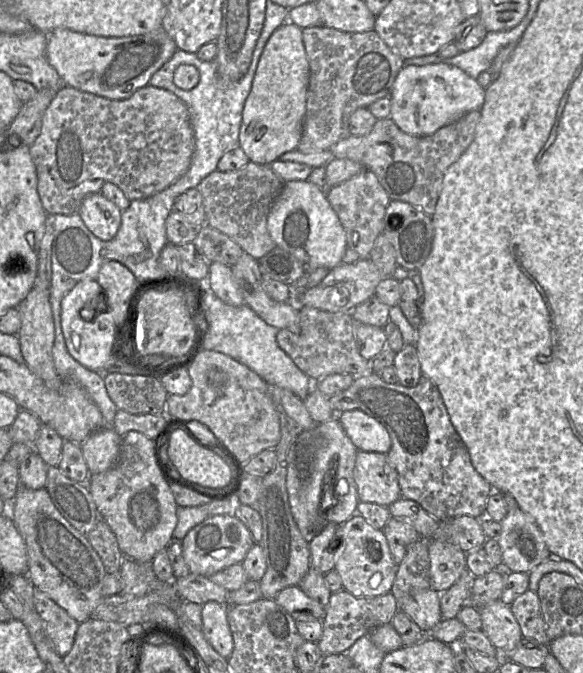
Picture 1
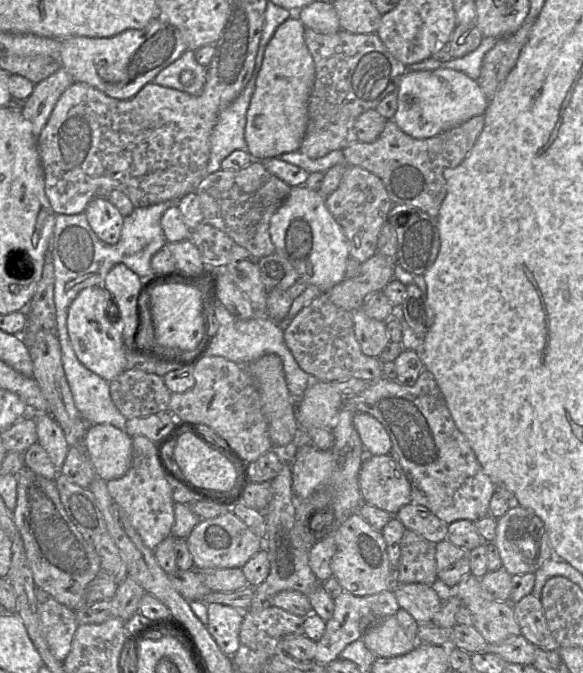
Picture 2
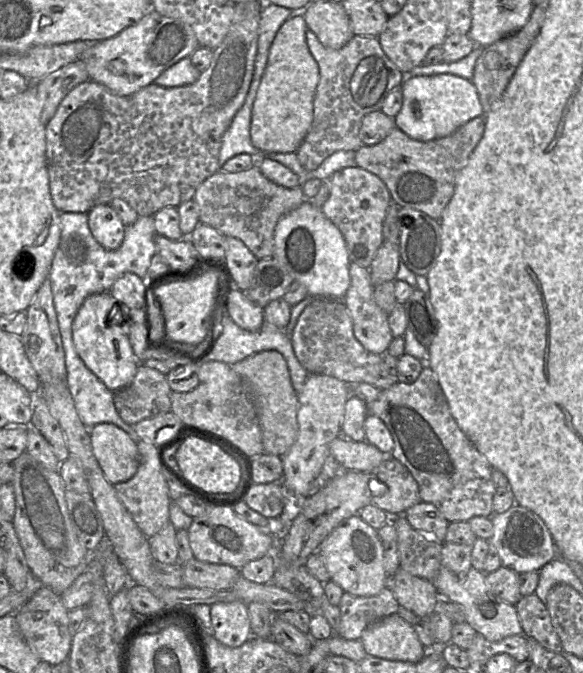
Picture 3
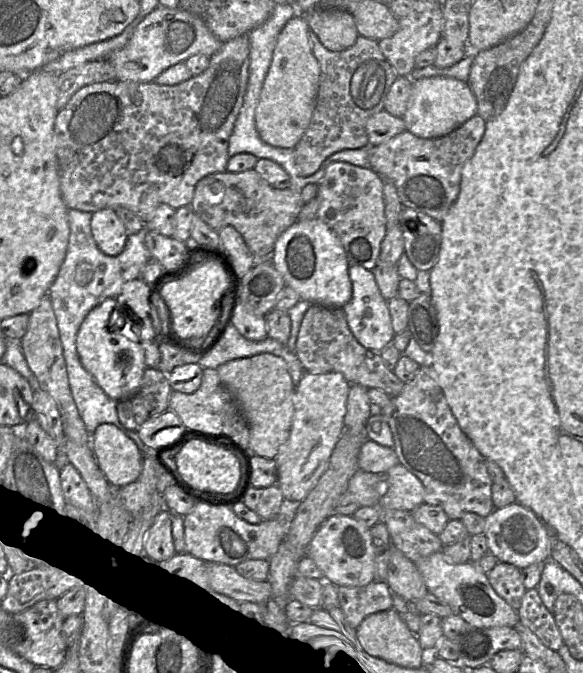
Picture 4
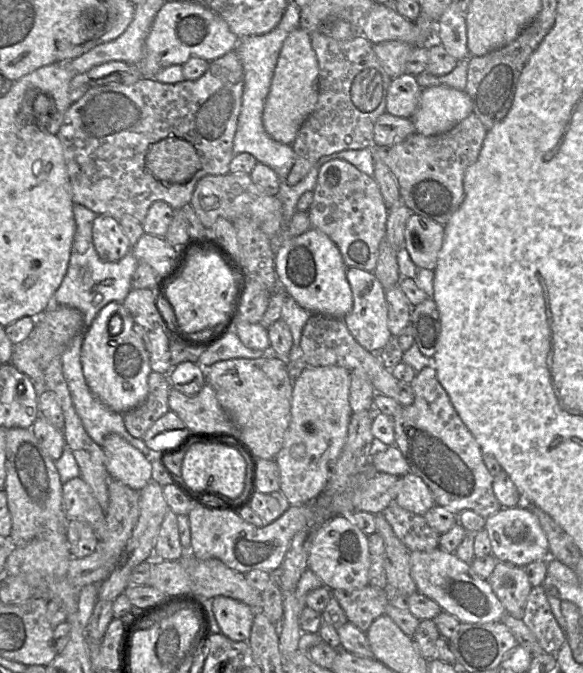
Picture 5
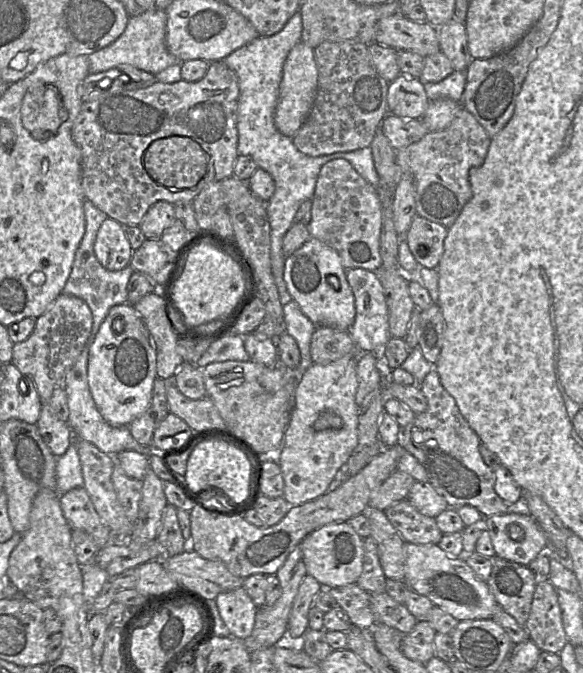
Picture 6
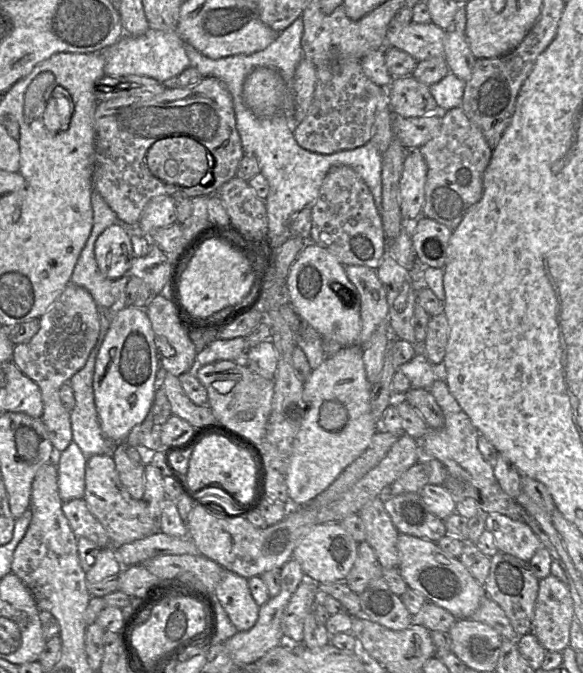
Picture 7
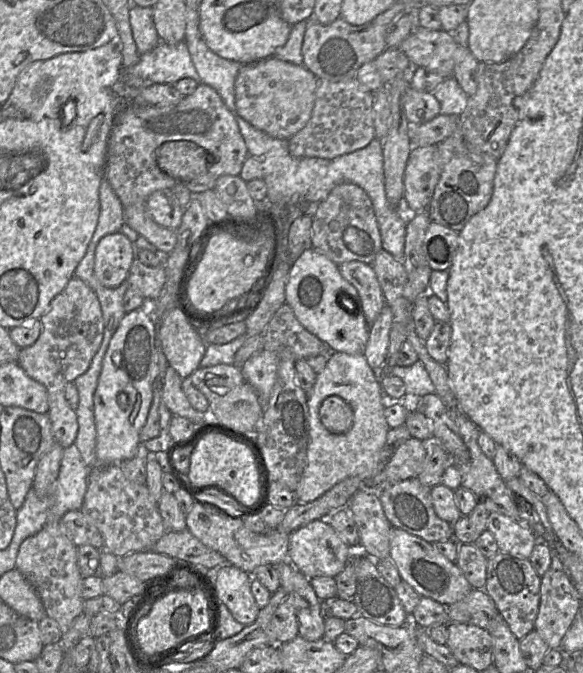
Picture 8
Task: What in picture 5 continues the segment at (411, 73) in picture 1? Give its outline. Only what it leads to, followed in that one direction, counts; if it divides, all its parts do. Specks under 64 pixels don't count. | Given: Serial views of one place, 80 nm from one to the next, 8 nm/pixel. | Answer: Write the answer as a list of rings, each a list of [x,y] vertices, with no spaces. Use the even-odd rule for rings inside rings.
[[[440,85],[422,89],[418,108],[411,120],[416,133],[424,136],[434,136],[448,132],[471,113],[473,113],[472,101],[465,90],[461,91]]]

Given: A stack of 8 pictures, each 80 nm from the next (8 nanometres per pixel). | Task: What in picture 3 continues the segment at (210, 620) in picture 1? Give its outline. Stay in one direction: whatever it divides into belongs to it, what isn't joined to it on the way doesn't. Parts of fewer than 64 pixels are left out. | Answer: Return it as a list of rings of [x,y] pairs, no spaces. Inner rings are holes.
[[[243,601],[212,604],[210,616],[213,635],[223,645],[237,648],[251,637],[250,615]]]

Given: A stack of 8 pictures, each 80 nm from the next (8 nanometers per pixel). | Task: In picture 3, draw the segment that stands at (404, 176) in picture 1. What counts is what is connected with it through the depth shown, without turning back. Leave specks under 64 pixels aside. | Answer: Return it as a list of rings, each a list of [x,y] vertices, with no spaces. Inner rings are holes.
[[[484,115],[475,117],[452,134],[430,140],[412,139],[394,127],[385,139],[375,145],[363,145],[355,151],[356,166],[377,175],[387,186],[392,201],[399,207],[420,210],[440,220],[455,190],[460,170],[479,143],[485,128]]]

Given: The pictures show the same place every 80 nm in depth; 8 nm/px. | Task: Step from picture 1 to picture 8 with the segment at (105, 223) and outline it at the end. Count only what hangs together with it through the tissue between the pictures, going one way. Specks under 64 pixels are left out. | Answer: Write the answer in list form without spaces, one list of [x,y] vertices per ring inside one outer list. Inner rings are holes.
[[[121,232],[104,236],[95,251],[94,274],[106,288],[117,288],[128,279],[137,250]]]

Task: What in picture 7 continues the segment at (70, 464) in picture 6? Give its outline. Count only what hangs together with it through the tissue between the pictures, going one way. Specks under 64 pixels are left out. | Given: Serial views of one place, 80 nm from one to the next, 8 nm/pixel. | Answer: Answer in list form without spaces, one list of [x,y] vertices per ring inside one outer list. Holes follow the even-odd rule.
[[[72,440],[61,453],[55,452],[53,461],[57,466],[59,496],[62,502],[84,498],[87,458]]]

